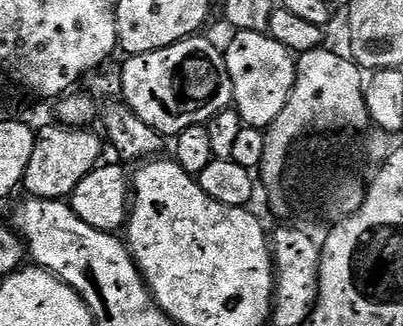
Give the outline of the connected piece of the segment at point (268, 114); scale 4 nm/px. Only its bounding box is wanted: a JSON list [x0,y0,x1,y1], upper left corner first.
[223,31,297,130]

